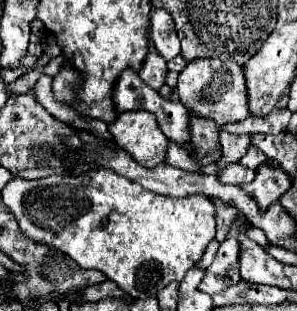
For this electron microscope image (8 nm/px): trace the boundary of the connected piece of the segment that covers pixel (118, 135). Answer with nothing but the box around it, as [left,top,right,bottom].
[109,111,169,169]

